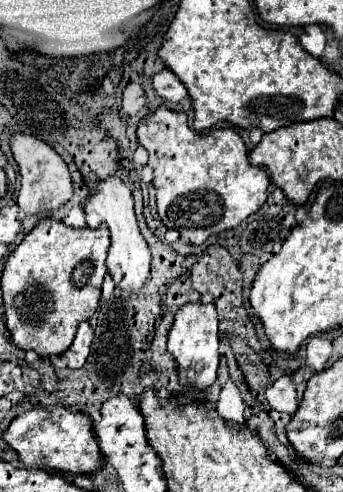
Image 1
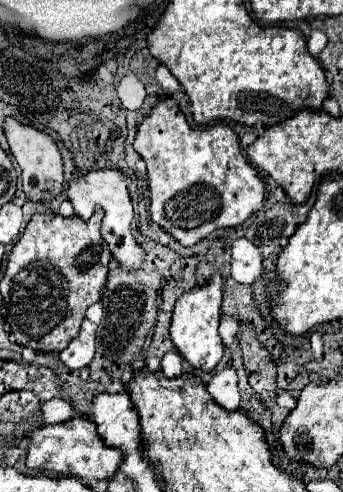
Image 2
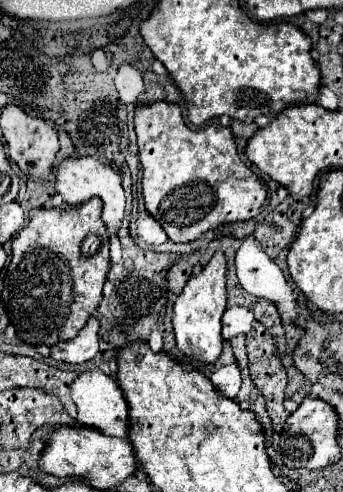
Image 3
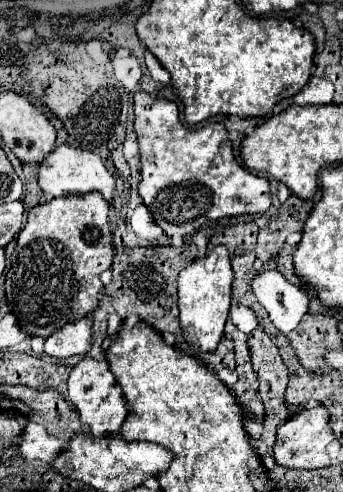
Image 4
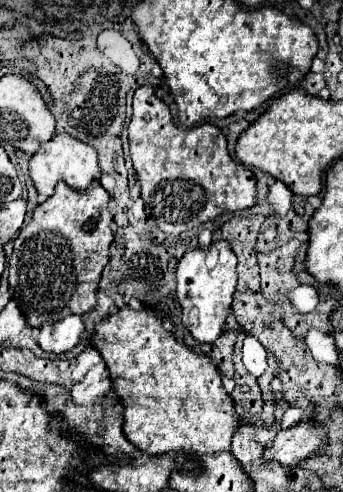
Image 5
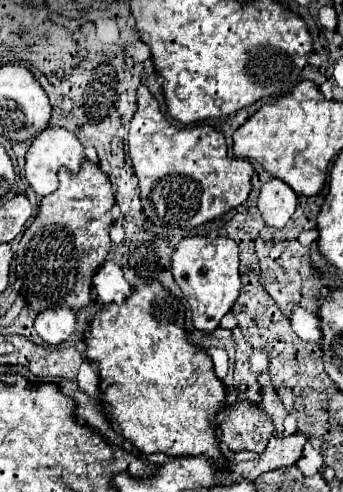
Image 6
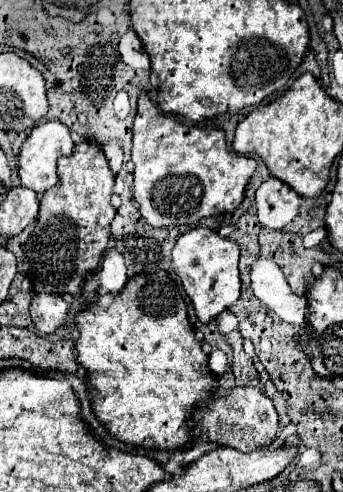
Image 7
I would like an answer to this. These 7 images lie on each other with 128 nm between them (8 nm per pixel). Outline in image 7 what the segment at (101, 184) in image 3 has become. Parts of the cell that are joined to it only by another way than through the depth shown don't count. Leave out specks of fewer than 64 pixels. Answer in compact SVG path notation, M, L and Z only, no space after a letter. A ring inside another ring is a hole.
M42 122L32 128L30 136L24 140L18 156L18 176L22 186L32 188L34 192L42 194L56 184L56 160L60 156L70 156L74 148L74 140L70 130L62 122Z

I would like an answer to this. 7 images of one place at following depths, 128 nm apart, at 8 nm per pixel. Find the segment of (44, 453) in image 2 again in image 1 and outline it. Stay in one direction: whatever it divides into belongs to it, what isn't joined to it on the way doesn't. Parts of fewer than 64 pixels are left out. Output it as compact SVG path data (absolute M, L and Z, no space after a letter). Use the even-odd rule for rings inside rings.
M54 406L52 412L42 408L24 412L8 426L4 440L18 452L28 468L62 470L64 474L92 474L104 464L92 420L80 412L70 412L64 406Z

